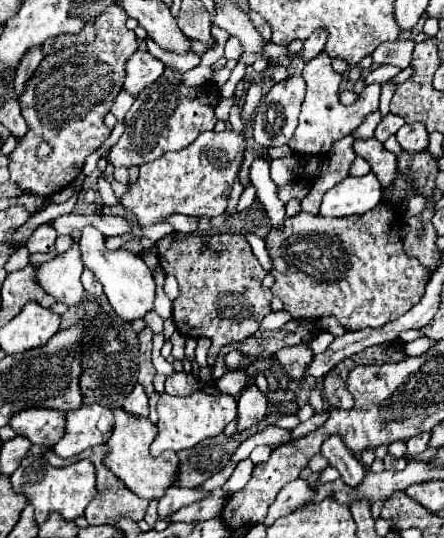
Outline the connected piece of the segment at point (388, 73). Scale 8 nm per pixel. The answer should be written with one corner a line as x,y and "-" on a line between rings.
378,66
376,70
372,70
372,72
364,78
364,86
384,84
384,82
392,80
398,72
400,72
400,68
396,68
396,66

